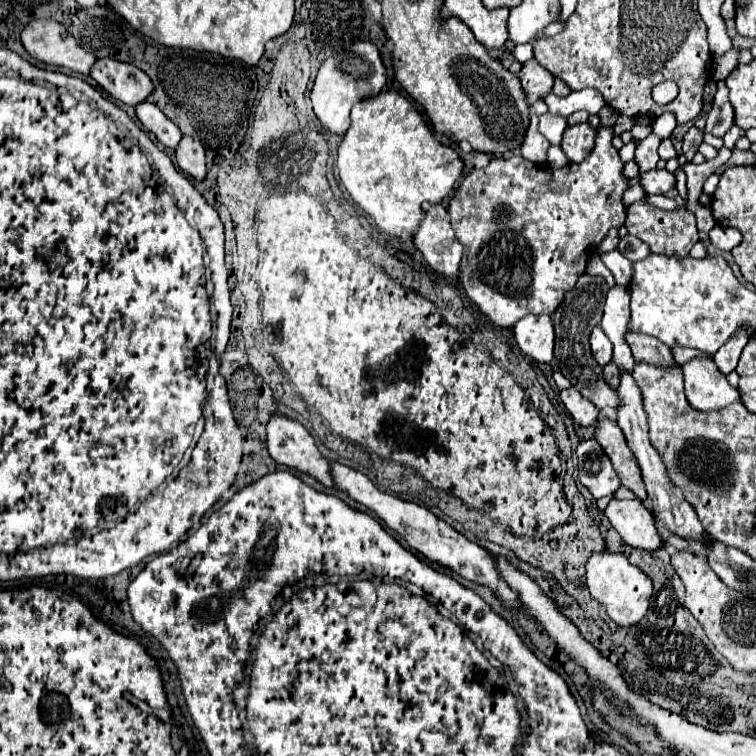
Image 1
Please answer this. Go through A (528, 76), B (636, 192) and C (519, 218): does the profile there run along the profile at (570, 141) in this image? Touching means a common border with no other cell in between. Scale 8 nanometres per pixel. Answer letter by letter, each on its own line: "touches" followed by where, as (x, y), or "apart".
A: apart
B: apart
C: touches (589, 153)

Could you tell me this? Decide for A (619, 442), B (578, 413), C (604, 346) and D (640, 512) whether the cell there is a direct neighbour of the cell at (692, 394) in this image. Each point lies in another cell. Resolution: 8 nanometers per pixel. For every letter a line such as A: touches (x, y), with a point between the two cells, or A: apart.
A: apart
B: apart
C: apart
D: apart

